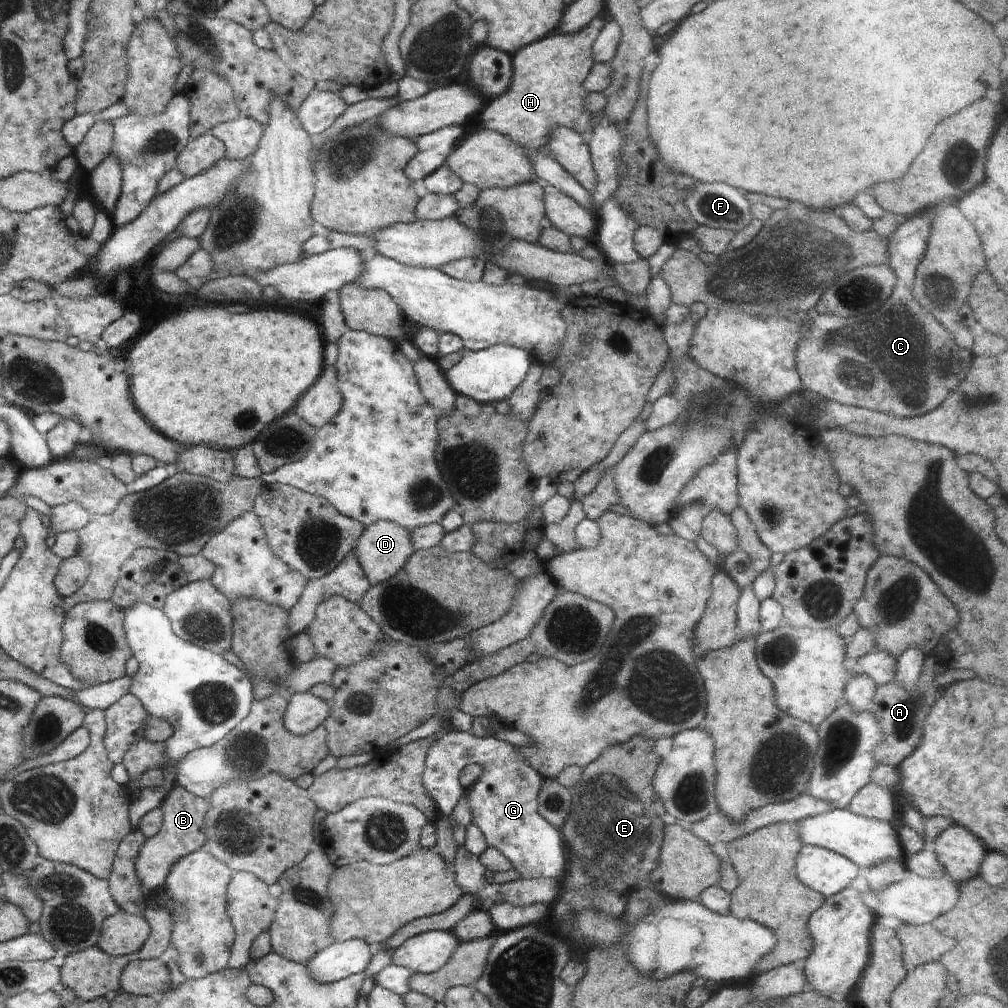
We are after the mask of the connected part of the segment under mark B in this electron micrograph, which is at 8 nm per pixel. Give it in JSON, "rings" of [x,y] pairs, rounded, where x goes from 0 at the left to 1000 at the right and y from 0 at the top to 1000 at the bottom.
{"rings":[[[174,778],[159,801],[162,806],[159,825],[144,832],[134,855],[140,887],[144,891],[157,886],[157,881],[163,879],[169,860],[177,852],[201,841],[204,833],[203,808],[207,803],[206,793],[198,792]]]}

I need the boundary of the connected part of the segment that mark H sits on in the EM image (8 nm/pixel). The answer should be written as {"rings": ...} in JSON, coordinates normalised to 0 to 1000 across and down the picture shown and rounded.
{"rings":[[[592,16],[579,28],[571,32],[548,32],[544,36],[526,43],[508,54],[509,72],[505,86],[500,90],[500,93],[490,97],[476,113],[481,127],[503,135],[508,141],[514,142],[520,148],[537,149],[540,155],[548,155],[545,143],[549,137],[548,131],[551,126],[562,126],[563,128],[570,129],[583,140],[588,128],[585,125],[585,120],[594,112],[587,113],[582,110],[580,97],[583,91],[578,88],[578,81],[590,62],[587,48],[588,42],[599,25],[599,20]]]}

